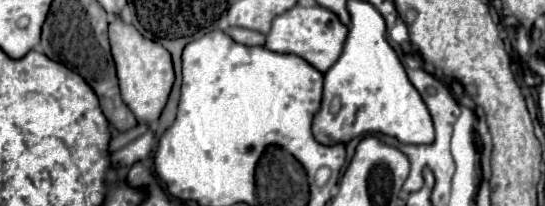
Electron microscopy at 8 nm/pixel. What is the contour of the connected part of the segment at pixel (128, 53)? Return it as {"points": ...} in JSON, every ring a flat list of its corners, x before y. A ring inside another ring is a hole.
{"points":[[121,19,109,23,109,39,111,39,111,53,115,55,115,65,119,71,119,87,123,101,141,123,145,125,155,123,161,117,161,111,167,103,175,79,171,53,163,45,151,39,143,39,143,35,135,31,135,27,127,25]]}

